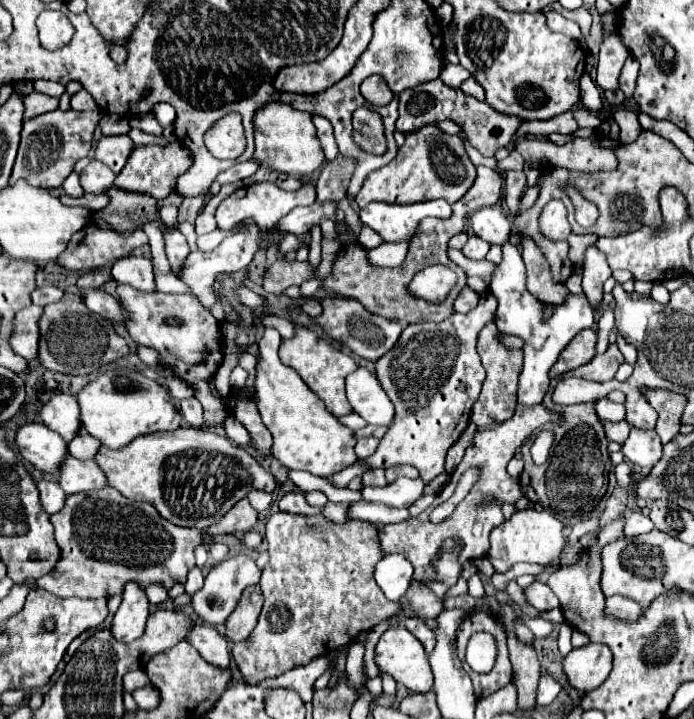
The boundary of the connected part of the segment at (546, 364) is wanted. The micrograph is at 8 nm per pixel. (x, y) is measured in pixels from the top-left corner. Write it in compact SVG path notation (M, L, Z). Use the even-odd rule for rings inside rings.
M505 244L503 246L503 262L495 270L491 278L491 292L499 300L499 308L495 312L495 324L503 334L517 336L523 340L523 352L525 352L525 364L519 374L519 388L517 388L517 402L521 406L535 406L543 400L547 388L549 388L550 378L547 376L551 366L555 364L557 356L561 350L571 342L571 338L585 330L591 328L595 322L595 312L589 306L585 294L569 294L563 304L555 306L551 316L545 316L547 304L535 298L527 288L525 288L525 264L515 248L515 244Z

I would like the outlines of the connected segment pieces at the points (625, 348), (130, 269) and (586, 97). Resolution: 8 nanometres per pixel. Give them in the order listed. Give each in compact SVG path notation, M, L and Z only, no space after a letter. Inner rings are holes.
M617 334L617 346L619 346L619 350L621 350L621 354L625 356L625 362L629 362L629 364L635 364L635 360L637 360L637 350L635 350L635 346L631 346L631 344L627 344L619 334Z
M128 255L119 258L113 266L113 274L117 282L131 284L143 292L155 290L155 278L153 276L153 264L150 259Z
M583 74L581 76L581 82L579 82L579 88L581 88L581 102L587 110L593 110L593 112L601 112L603 104L601 104L601 96L597 92L597 86L593 84L593 80L589 78L589 74Z

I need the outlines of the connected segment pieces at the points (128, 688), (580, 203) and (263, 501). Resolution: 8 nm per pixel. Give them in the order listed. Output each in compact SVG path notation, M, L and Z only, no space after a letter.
M133 670L133 672L127 672L125 674L123 682L125 682L125 692L133 694L133 690L147 686L149 684L149 678L147 678L147 674L143 670Z
M567 186L567 195L571 199L572 203L575 204L575 218L581 226L593 226L599 218L599 212L597 212L597 206L593 202L589 202L587 198L575 190L575 186Z
M253 490L253 492L249 492L247 498L249 498L249 504L251 504L257 512L267 510L269 504L271 504L271 496L269 496L267 492L263 492L263 490Z

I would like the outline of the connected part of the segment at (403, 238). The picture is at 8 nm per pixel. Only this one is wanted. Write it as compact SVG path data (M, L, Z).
M429 200L429 202L419 202L409 206L371 202L365 210L359 212L359 216L361 222L377 230L385 242L409 242L415 236L419 222L423 218L427 216L449 218L451 206L449 202L443 200Z

